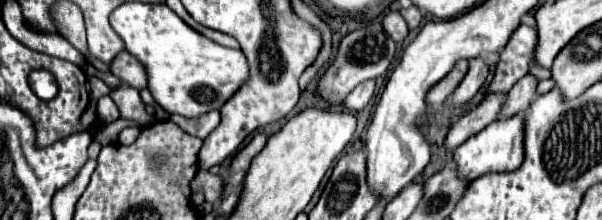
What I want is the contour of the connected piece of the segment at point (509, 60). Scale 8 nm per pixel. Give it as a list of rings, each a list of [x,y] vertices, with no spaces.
[[[520,24],[512,34],[508,46],[500,52],[500,62],[488,92],[508,92],[520,78],[524,78],[534,62],[534,52],[538,46],[538,30]]]

